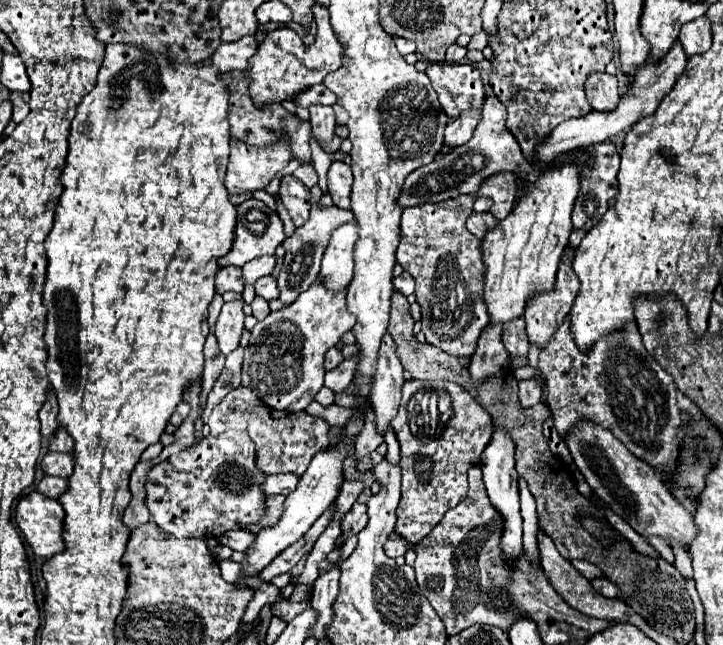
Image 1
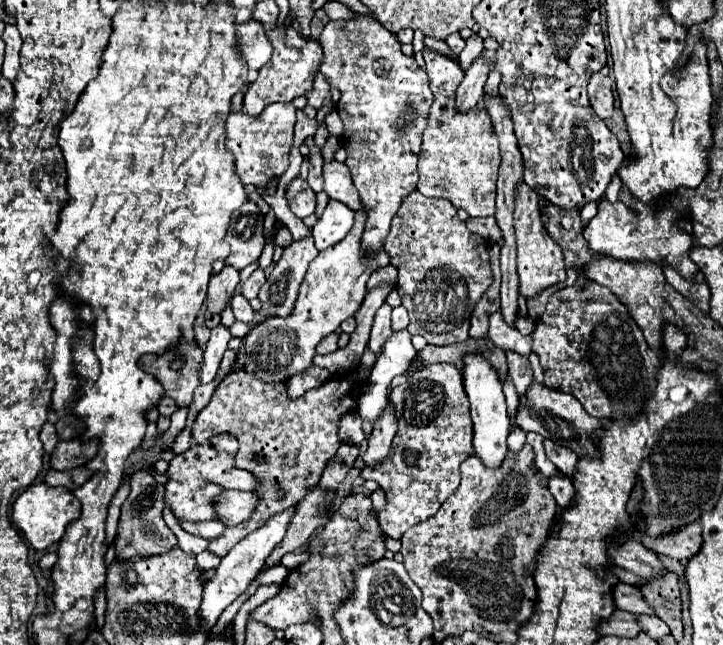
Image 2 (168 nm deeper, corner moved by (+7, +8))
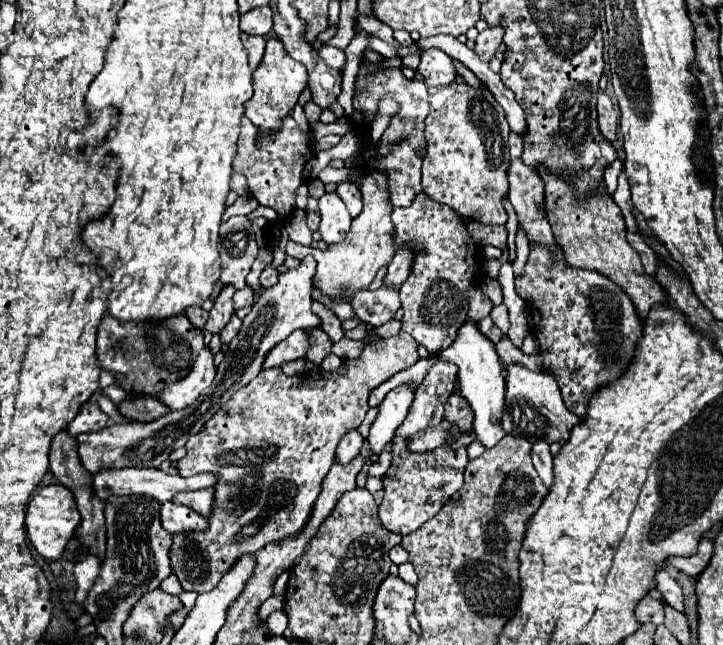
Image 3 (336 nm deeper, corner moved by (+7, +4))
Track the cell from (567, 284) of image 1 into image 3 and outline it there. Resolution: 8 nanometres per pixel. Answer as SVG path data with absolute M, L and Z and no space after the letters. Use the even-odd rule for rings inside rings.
M521 159L509 167L509 201L517 211L519 225L527 231L529 241L555 249L555 237L545 217L545 189L537 169L529 169Z

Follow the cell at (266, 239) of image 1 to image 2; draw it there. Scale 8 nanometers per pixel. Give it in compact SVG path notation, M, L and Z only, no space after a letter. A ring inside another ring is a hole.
M247 201L241 209L231 215L227 241L231 243L231 253L227 255L225 263L233 265L235 269L243 269L249 263L257 261L265 247L263 235L263 213L259 211L257 203Z

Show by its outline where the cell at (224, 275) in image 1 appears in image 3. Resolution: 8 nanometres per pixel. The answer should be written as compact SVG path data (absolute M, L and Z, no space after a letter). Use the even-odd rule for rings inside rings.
M225 285L219 293L219 297L215 299L211 311L209 311L209 319L205 323L205 331L209 333L219 333L231 319L231 315L235 313L233 309L233 293L235 289L231 285Z

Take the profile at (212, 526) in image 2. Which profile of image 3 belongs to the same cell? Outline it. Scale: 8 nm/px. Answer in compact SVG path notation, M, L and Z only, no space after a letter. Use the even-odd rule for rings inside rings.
M165 501L161 505L161 525L165 525L169 533L183 533L193 529L201 531L207 527L205 517L185 505L177 505L175 501Z

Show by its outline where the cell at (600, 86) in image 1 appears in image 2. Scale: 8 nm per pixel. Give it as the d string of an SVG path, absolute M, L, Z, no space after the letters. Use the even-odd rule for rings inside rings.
M593 73L587 91L589 91L591 107L595 109L595 113L601 119L609 119L613 115L613 105L615 105L611 79L607 75L603 75L603 73Z

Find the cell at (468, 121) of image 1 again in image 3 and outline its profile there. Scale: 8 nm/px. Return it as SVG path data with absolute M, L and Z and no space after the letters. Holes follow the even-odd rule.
M493 25L493 27L485 29L485 31L481 31L479 37L477 37L475 53L477 53L483 61L489 61L489 59L495 55L497 47L501 45L501 39L503 39L503 27L501 27L501 25Z

